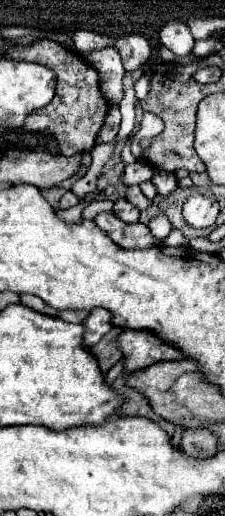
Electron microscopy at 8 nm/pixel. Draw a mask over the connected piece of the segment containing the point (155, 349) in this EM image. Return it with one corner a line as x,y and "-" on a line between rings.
131,329
119,335
119,349
123,353
123,369
137,371
145,369
157,361
181,359
181,351
173,349
171,345
161,343
155,335
141,329

